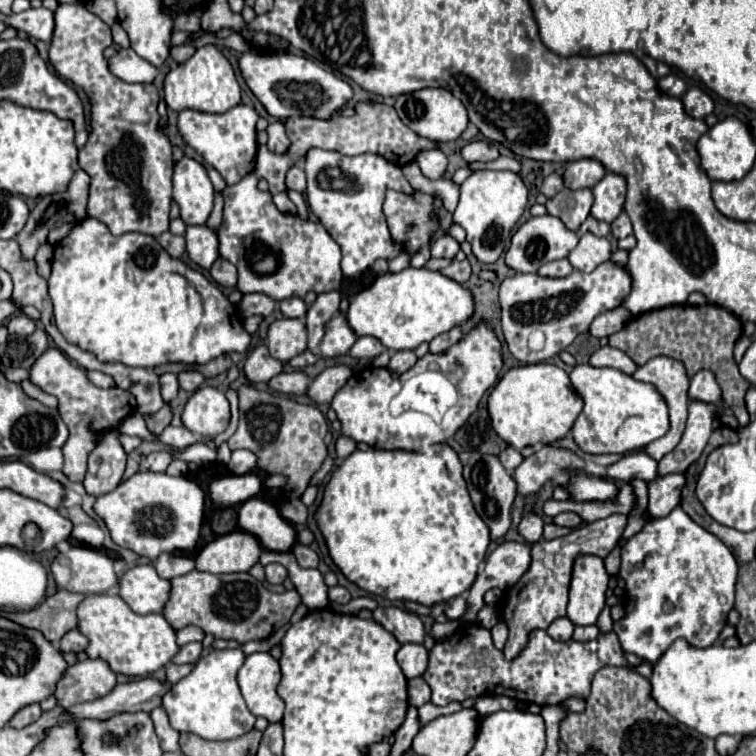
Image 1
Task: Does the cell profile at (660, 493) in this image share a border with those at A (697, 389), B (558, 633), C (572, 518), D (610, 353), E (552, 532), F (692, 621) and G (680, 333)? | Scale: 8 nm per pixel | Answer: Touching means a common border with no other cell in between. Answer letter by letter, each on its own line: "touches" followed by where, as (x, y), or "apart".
A: apart
B: apart
C: apart
D: apart
E: apart
F: touches (664, 516)
G: apart

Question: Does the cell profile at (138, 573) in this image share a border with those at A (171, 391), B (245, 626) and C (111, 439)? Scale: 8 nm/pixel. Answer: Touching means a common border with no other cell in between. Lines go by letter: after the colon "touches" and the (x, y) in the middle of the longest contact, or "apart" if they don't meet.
A: apart
B: touches (168, 596)
C: apart

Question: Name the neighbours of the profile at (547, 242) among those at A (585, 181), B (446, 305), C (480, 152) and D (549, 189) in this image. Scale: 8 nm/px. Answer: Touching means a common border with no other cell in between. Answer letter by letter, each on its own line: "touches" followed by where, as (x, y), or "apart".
A: apart
B: apart
C: apart
D: apart

